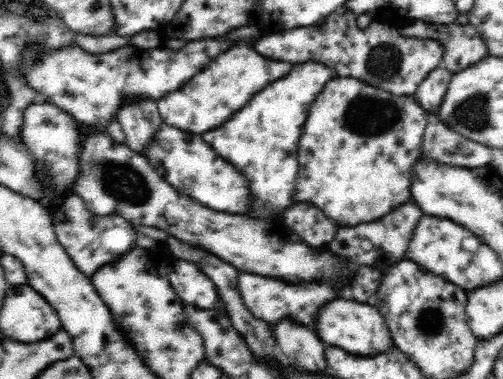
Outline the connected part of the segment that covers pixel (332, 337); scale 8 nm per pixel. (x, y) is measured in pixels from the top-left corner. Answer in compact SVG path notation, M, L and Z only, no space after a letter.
M348 298L336 299L320 309L317 319L317 336L330 347L343 349L352 355L373 358L389 352L395 342L387 321L379 310L370 303L362 304Z

